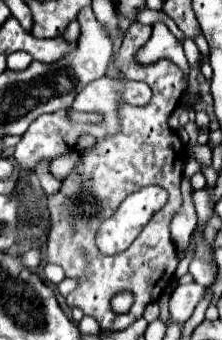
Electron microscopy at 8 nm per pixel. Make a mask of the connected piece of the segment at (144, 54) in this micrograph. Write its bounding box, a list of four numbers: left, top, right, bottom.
[136,21,190,77]

